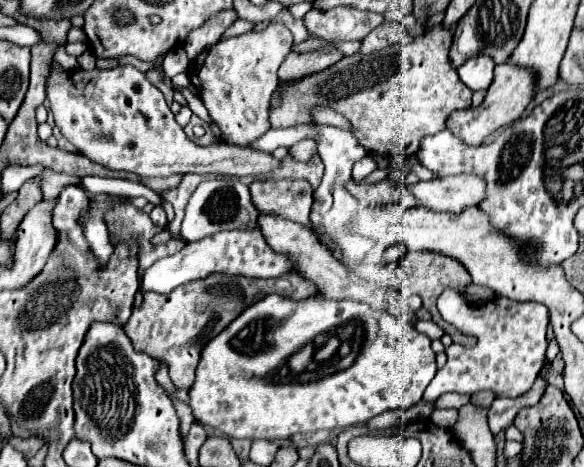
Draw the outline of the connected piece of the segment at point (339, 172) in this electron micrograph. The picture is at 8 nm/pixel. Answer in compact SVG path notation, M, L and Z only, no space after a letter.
M296 126L296 128L284 128L284 130L268 130L268 134L256 138L250 148L254 150L262 150L262 152L272 152L278 146L292 146L294 142L298 142L300 138L314 138L318 144L318 152L320 158L326 166L324 178L320 182L318 188L314 188L314 204L312 204L312 212L310 212L310 226L306 226L314 236L320 238L320 234L326 234L330 238L328 250L334 254L336 250L342 252L342 264L350 270L354 270L366 256L366 238L360 238L356 234L350 232L348 222L352 220L352 210L356 208L356 200L352 196L346 194L344 190L344 182L348 182L348 178L352 178L352 169L354 162L364 158L364 148L356 142L356 138L352 138L350 132L334 128L334 126Z

